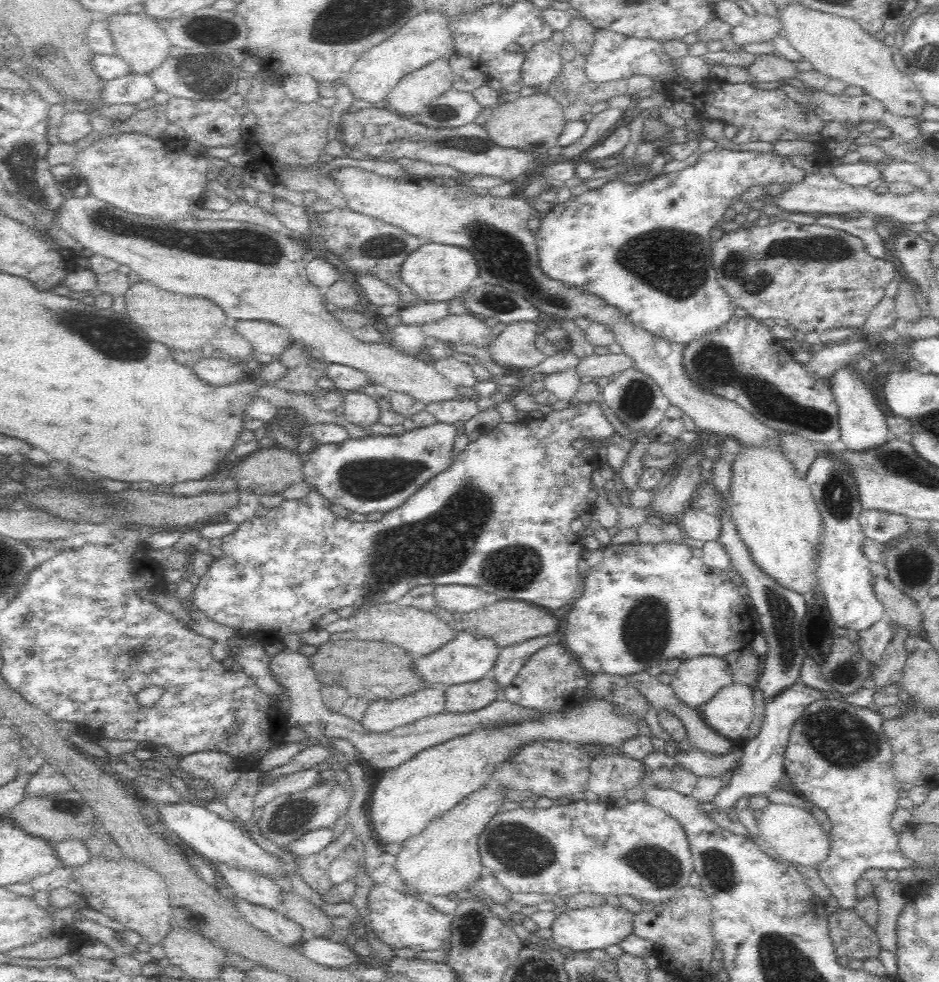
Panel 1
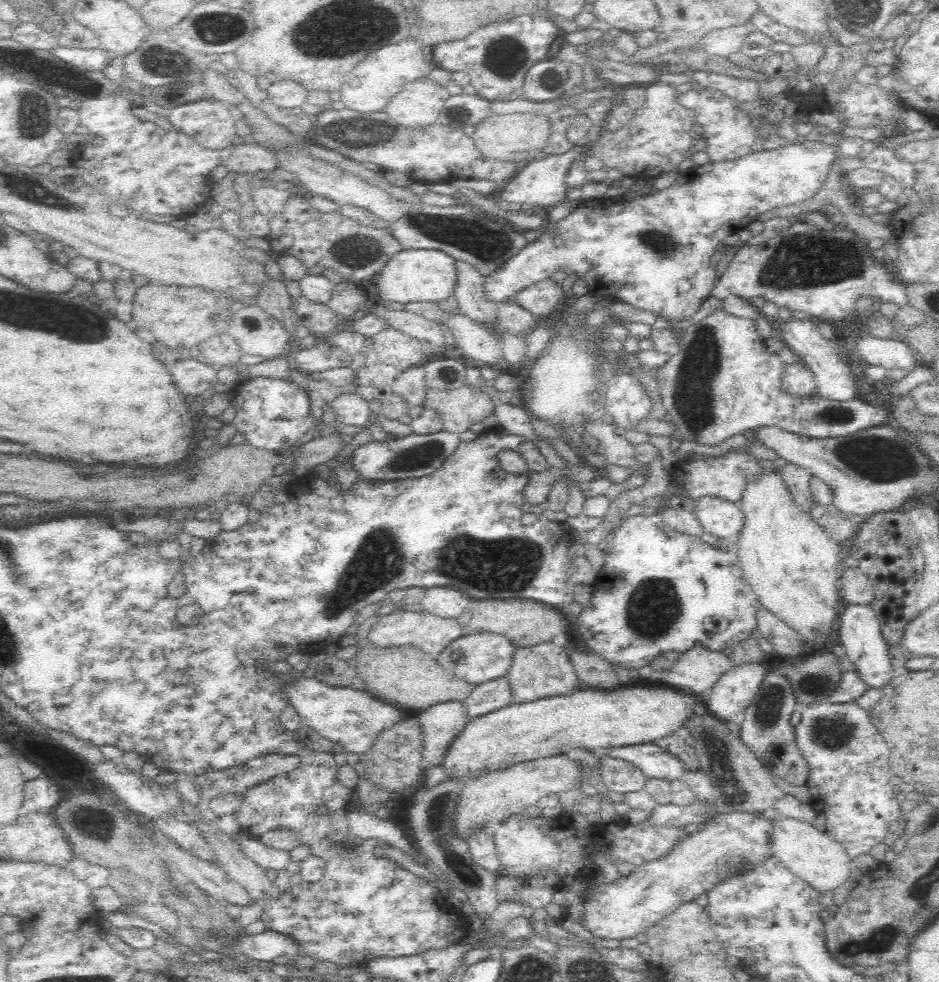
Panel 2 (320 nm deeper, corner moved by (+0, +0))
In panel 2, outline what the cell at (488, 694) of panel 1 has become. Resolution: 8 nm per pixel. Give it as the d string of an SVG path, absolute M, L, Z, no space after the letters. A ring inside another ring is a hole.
M446 702L432 706L418 717L422 733L422 760L424 770L443 764L452 742L464 730L468 719L463 702Z

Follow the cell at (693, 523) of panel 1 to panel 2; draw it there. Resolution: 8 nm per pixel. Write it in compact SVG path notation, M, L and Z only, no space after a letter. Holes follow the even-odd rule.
M720 497L696 499L693 511L705 532L718 538L738 537L744 526L745 516L737 503Z

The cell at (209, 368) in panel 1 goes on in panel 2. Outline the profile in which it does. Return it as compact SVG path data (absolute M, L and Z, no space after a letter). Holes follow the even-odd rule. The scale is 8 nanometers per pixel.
M194 358L180 360L172 370L170 370L172 382L178 386L178 390L190 398L198 394L209 394L208 388L216 386L216 370L210 366L204 366L196 362Z

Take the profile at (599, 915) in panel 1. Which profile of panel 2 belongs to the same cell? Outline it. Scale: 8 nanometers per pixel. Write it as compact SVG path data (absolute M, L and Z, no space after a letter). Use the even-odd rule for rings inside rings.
M756 812L714 813L702 824L700 830L686 834L686 838L678 840L664 856L636 866L628 876L620 880L605 881L596 886L591 897L585 902L583 920L586 930L594 936L612 940L624 940L645 933L648 928L678 910L680 906L694 902L696 898L712 890L726 877L745 873L759 862L772 857L773 822L774 818L764 818L761 813Z

